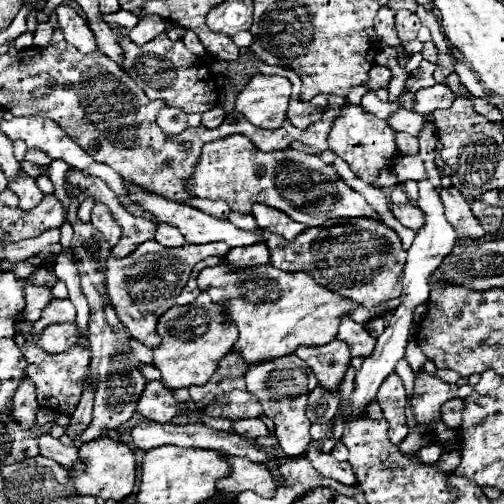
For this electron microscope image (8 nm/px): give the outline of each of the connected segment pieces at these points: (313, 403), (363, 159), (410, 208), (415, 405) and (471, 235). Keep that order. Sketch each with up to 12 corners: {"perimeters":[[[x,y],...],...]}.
{"perimeters":[[[318,385],[308,396],[310,423],[330,423],[340,411],[336,393]],[[350,103],[328,147],[372,183],[398,151],[396,131]],[[392,205],[394,217],[408,229],[424,227],[420,207]],[[418,371],[408,403],[420,427],[434,427],[458,385]],[[456,187],[442,189],[446,219],[460,239],[486,235]]]}

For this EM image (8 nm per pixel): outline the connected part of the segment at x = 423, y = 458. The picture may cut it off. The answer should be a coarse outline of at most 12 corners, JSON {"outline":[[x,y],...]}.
{"outline":[[430,441],[416,451],[416,459],[424,465],[436,463],[442,447]]}

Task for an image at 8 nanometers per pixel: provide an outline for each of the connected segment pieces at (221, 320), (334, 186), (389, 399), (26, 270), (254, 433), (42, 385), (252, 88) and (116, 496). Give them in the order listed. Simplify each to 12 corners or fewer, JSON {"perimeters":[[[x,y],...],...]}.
{"perimeters":[[[208,295],[156,325],[168,389],[204,385],[238,339]],[[202,147],[188,183],[230,211],[254,203],[306,227],[380,219],[314,153]],[[392,373],[380,385],[378,403],[388,421],[388,437],[402,443],[406,391]],[[22,261],[14,265],[16,277],[22,281],[40,267],[32,261]],[[260,419],[234,421],[234,433],[246,439],[268,437]],[[88,347],[22,349],[40,407],[72,415],[90,363]],[[254,75],[236,111],[262,129],[286,121],[292,83]],[[110,437],[84,443],[84,469],[68,469],[80,495],[120,501],[136,459]]]}

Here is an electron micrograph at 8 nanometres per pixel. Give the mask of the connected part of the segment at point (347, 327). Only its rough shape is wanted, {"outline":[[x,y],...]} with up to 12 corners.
{"outline":[[348,315],[340,319],[336,339],[354,357],[368,357],[376,339]]}

